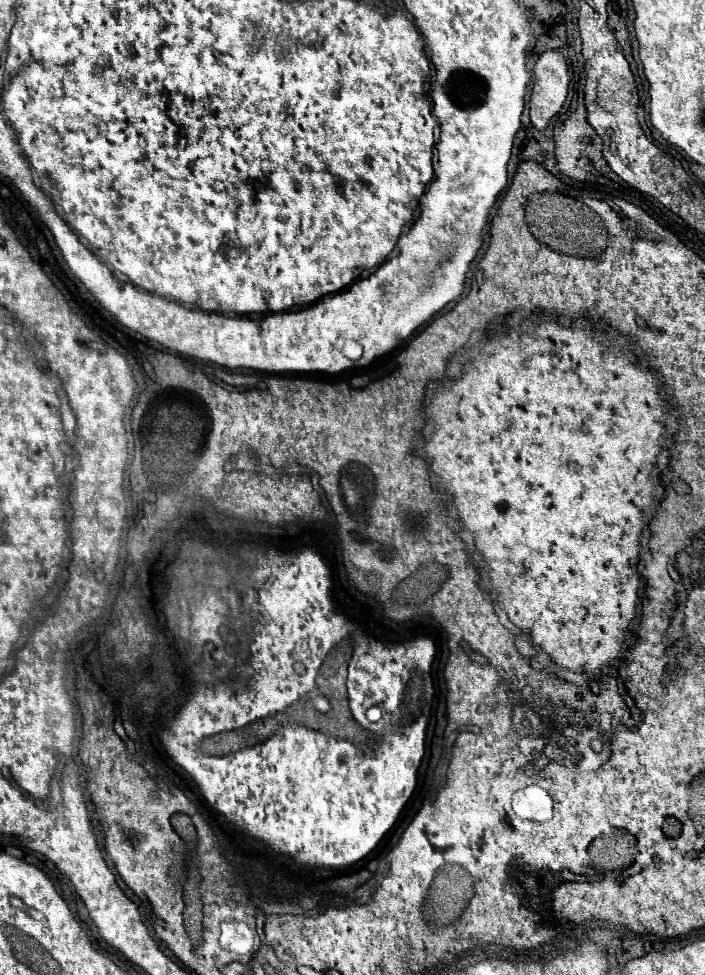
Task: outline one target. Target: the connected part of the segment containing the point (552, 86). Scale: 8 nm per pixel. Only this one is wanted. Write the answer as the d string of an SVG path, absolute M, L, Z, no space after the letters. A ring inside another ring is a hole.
M544 52L534 64L534 86L530 96L530 122L544 130L548 120L560 112L568 94L568 66L560 52Z

